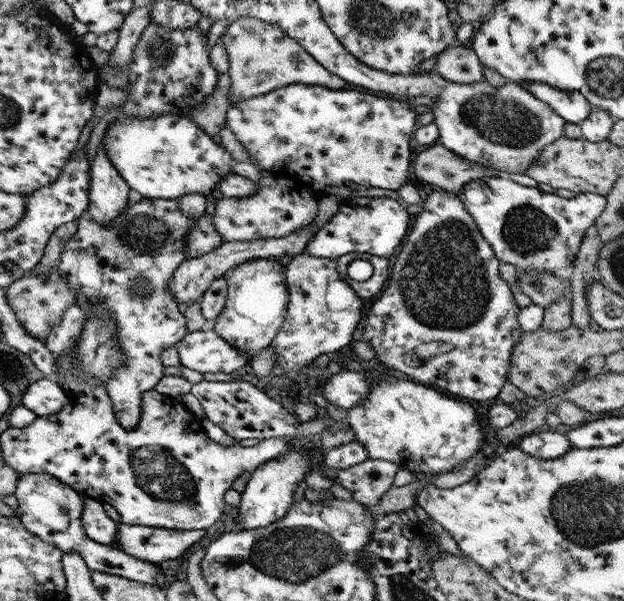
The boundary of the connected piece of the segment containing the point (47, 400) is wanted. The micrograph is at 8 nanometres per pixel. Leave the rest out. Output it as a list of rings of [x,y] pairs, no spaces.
[[[52,377],[31,383],[20,397],[20,404],[37,416],[57,413],[66,404],[69,394]]]

